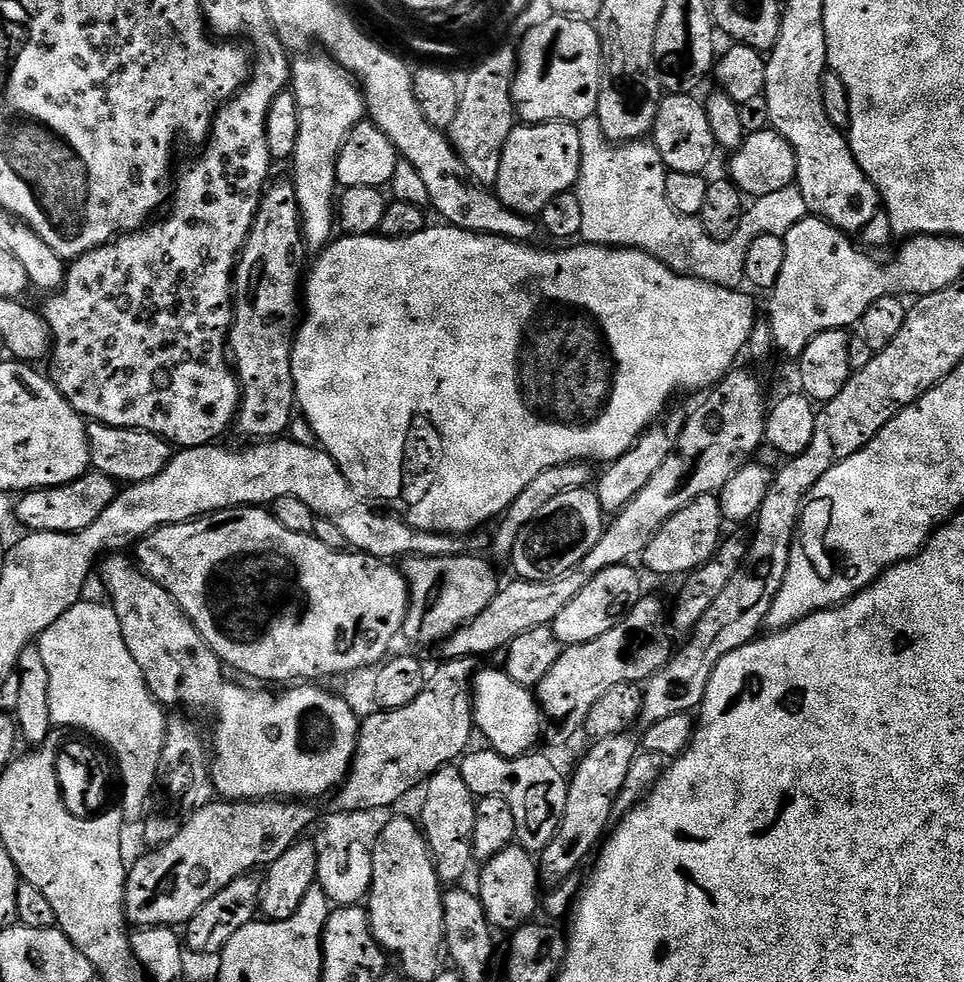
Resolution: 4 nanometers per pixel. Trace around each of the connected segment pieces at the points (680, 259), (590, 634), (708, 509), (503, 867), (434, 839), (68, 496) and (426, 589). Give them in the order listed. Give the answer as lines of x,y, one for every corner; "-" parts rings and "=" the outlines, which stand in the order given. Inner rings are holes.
597,116
579,121
582,138
582,158
580,176
576,180
575,193
582,205
582,230
579,239
585,244
600,244
603,248
636,248
639,252
658,258
668,268
673,268
681,276
693,276
696,280
705,280
723,288
739,289
745,283
746,250
754,238
762,234
784,236
806,215
804,200
792,188
782,190
773,196
761,196
747,205
738,234
729,240
715,240
704,232
702,222
695,216
683,216
670,206
666,198
666,178
668,169
664,166
662,154
652,142
633,142
631,144
613,144
607,140
=
628,564
610,566
610,570
602,570
598,578
594,578
582,589
582,594
578,594
574,602
570,602
562,610
562,614
554,618
550,627
561,645
590,642
613,628
639,602
641,595
640,576
632,566
=
719,495
694,498
694,502
682,506
682,510
678,510
678,514
669,518
658,530
658,534
650,538
650,546
646,546
642,553
642,561
656,576
687,577
689,572
712,561
725,535
724,527
726,521
=
509,846
494,857
490,857
480,872
480,902
488,915
488,921
493,929
501,928
505,934
511,934
516,929
533,919
538,912
538,901
541,899
542,881
540,869
535,855
531,856
524,848
=
459,767
440,768
426,782
428,793
420,808
418,823
423,831
432,859
436,861
436,872
441,885
456,886
461,883
474,863
473,844
475,842
475,812
477,797
472,795
466,778
462,778
=
89,470
69,484
35,488
32,492
23,493
16,506
17,516
28,532
81,532
102,518
106,506
116,500
117,491
117,481
101,472
=
461,554
458,556
447,556
446,558
430,558
429,556
409,556
403,561
402,571
404,577
408,579
408,617
404,623
404,630
402,633
403,639
413,640
416,644
432,644
432,646
439,645
440,641
447,640
450,634
454,634
462,626
466,626
474,618
478,618
486,610
496,598
496,593
500,591
501,581
496,581
496,572
483,560
480,556
468,556
469,554

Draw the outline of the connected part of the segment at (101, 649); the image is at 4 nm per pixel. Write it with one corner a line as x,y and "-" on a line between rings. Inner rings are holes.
107,603
75,604
58,618
58,622
54,622
54,626
41,634
38,647
42,662
46,662
46,670
50,673
50,718
53,725
79,730
108,745
118,761
118,776
122,784
124,780
125,794
136,800
146,799
152,787
155,789
158,784
156,771
162,758
166,712
153,698
138,662
134,662
134,654
130,654
126,646
126,638
122,638
118,614
114,614

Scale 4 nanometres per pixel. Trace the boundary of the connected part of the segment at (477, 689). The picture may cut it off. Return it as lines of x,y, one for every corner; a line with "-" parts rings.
481,667
479,671
477,671
473,681
472,681
472,715
474,717
475,727
478,729
479,735
480,732
482,735
488,739
487,747
491,749
491,751
496,752
500,756
513,757
513,756
526,756
529,755
533,751
532,747
535,746
536,743
539,742
540,736
542,740
542,733
546,728
546,721
544,719
544,713
540,706
540,701
536,699
533,689
531,688
523,688
521,684
518,682
514,682
514,678
510,678
507,674
507,671
501,670
500,672
496,668
484,668

